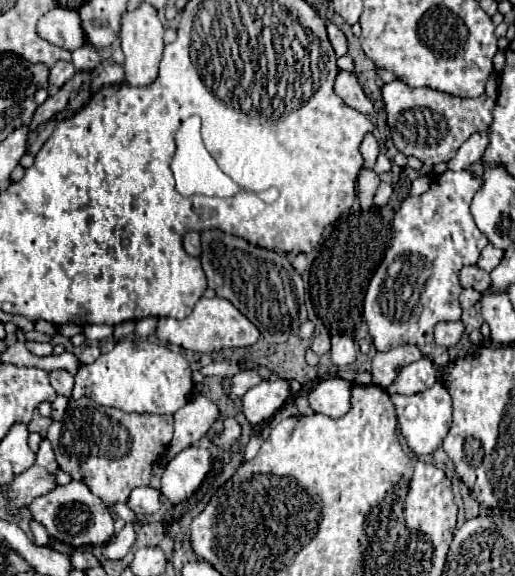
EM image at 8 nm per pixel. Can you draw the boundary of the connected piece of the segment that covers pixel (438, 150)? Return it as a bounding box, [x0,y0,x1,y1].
[381,79,495,165]

